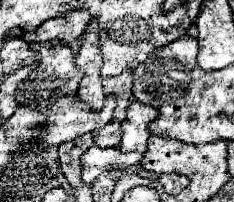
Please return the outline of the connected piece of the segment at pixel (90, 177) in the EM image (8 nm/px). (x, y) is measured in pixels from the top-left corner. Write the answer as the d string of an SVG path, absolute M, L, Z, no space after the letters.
M91 145L81 155L81 181L93 183L101 173L109 169L127 169L141 161L141 153L121 153L119 149L101 149Z

